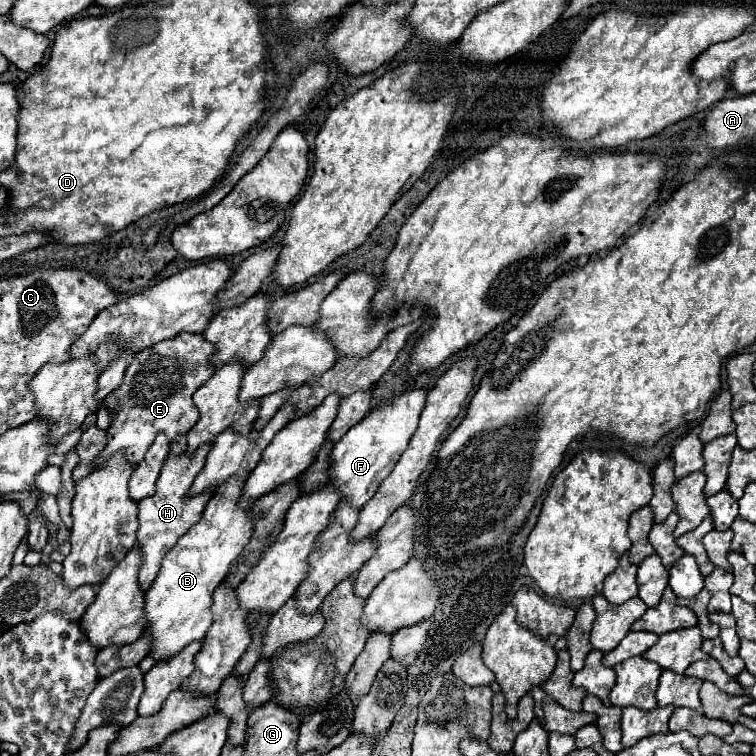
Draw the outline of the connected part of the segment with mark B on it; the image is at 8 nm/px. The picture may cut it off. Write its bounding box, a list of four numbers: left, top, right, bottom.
[144,477,252,663]

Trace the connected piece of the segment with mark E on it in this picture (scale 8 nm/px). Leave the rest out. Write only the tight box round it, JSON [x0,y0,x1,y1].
[92,333,214,467]

